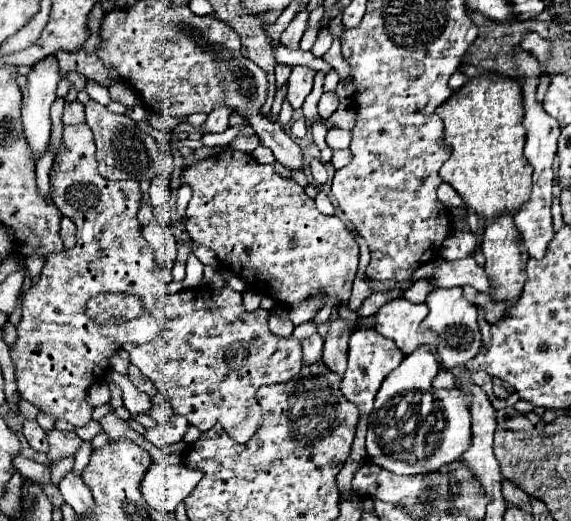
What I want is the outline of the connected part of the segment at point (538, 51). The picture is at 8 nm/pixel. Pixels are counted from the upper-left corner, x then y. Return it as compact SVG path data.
M531 32L531 34L527 34L525 40L523 40L523 48L525 48L527 52L535 54L535 58L537 58L539 62L545 62L547 56L549 56L551 42L549 42L549 40L543 40L543 38L539 38L535 32Z

